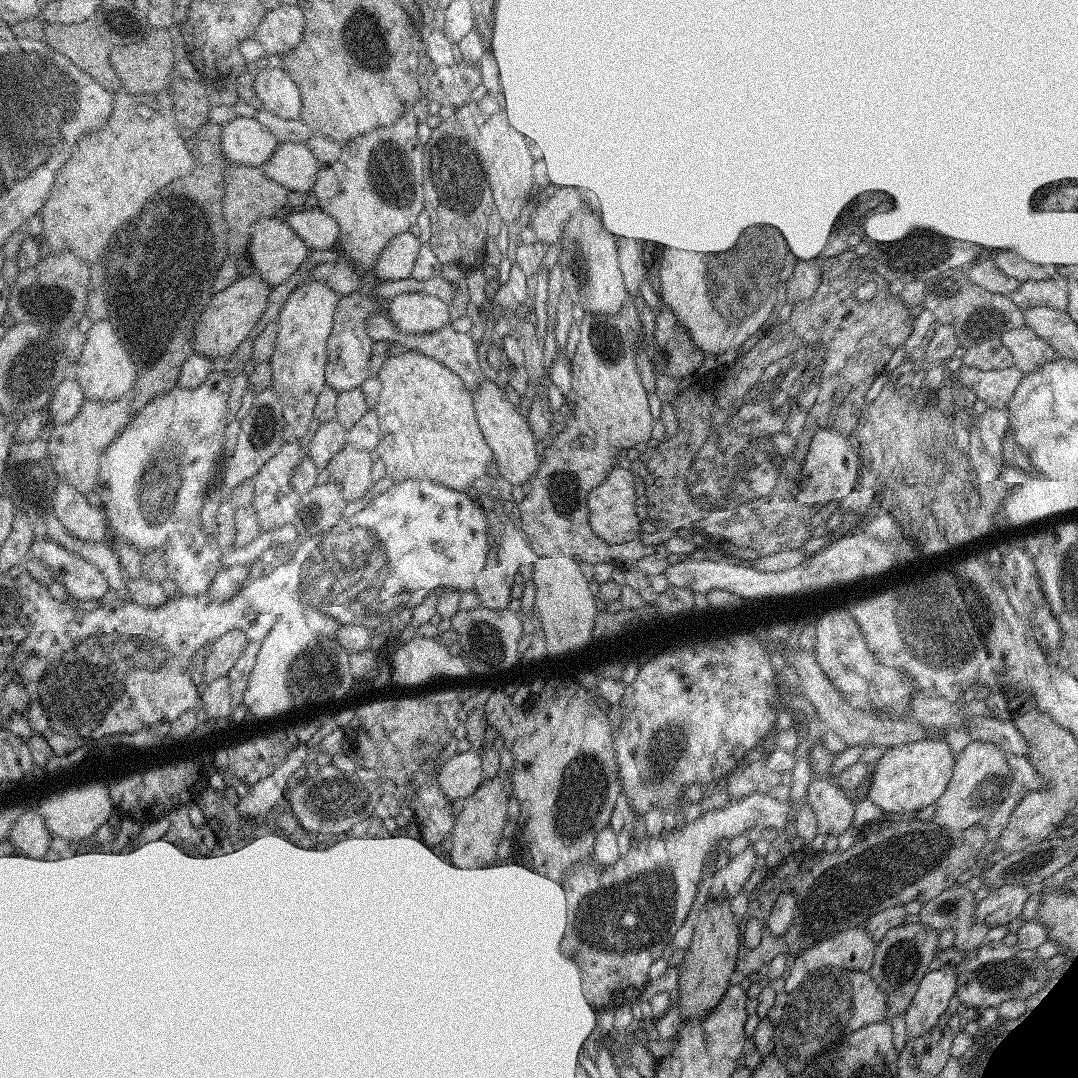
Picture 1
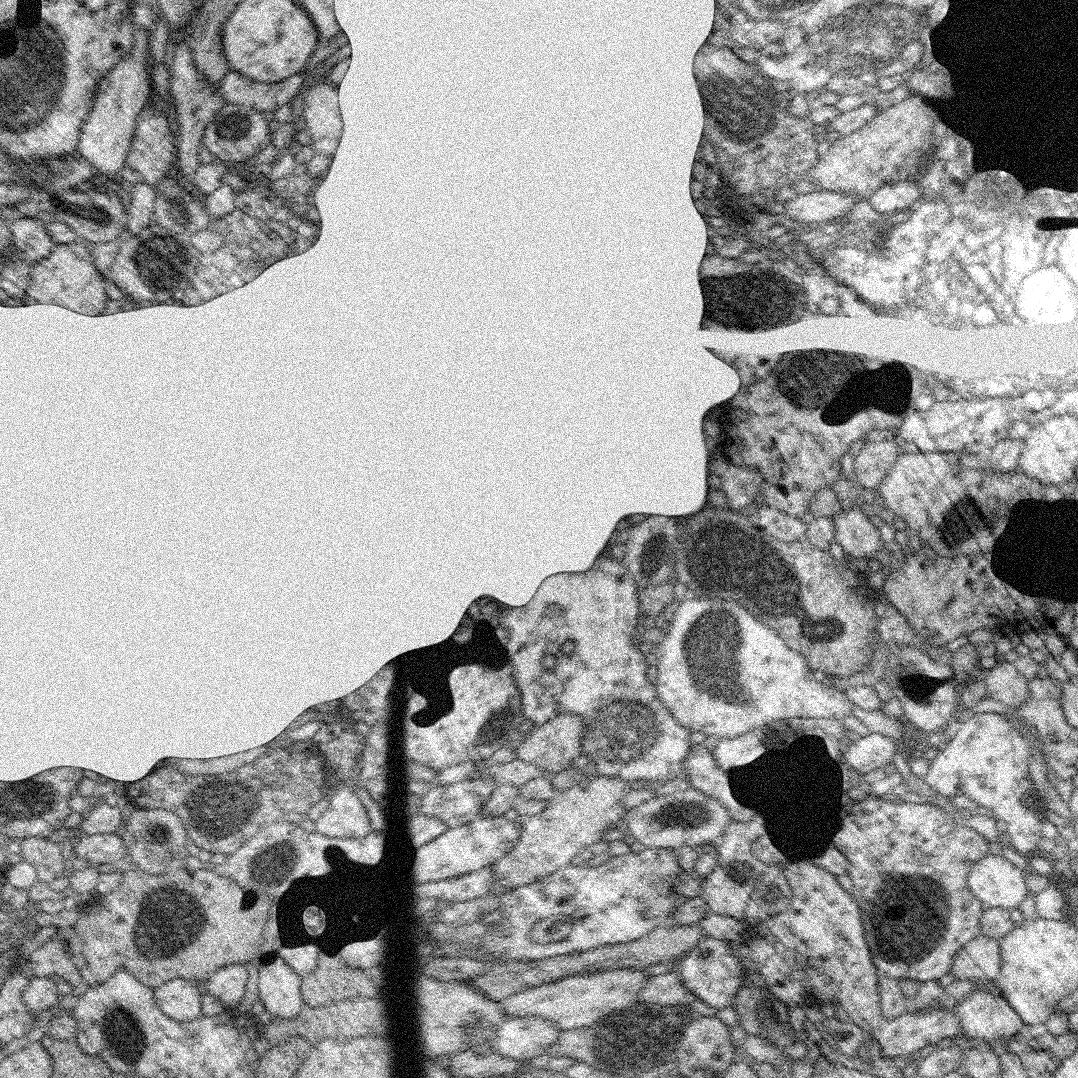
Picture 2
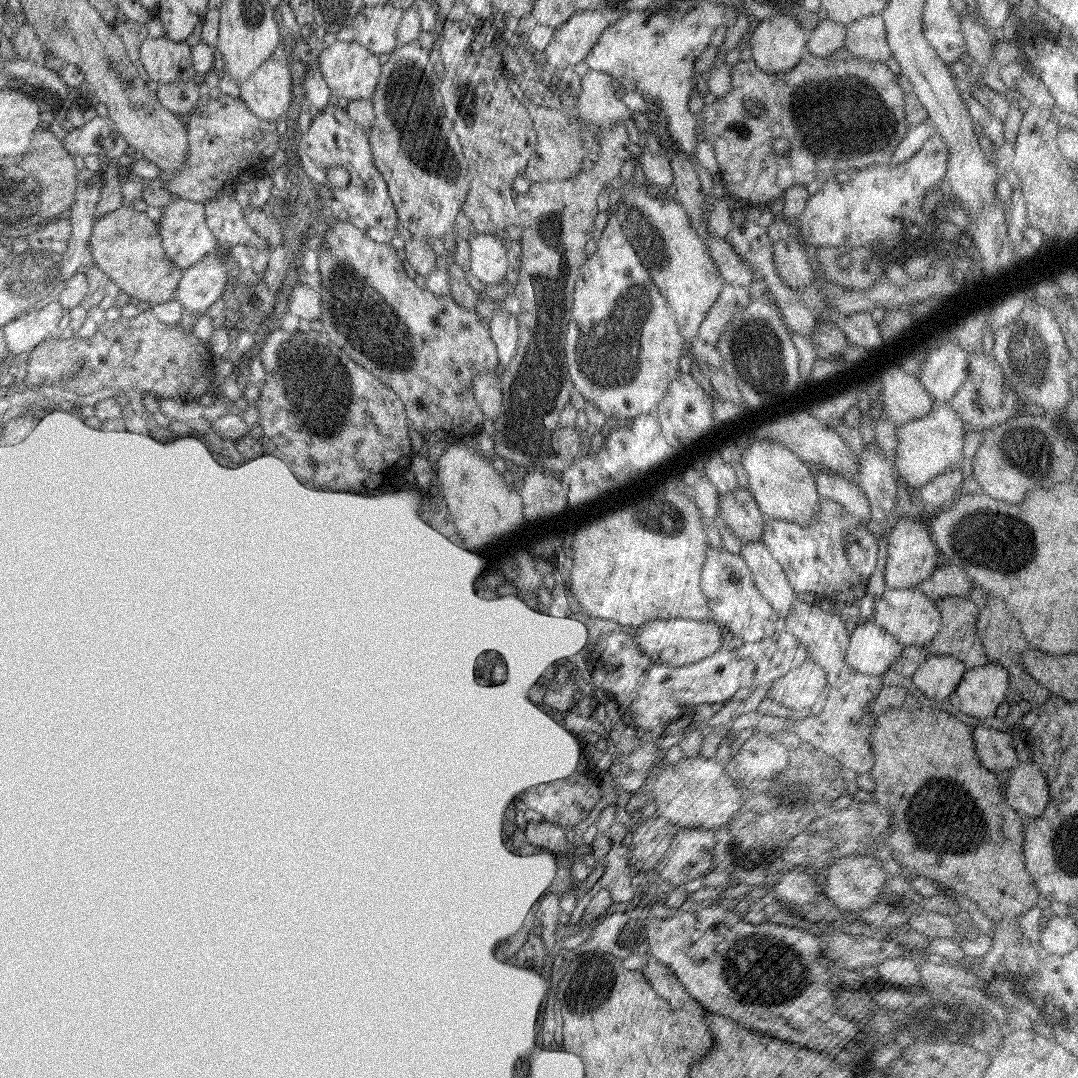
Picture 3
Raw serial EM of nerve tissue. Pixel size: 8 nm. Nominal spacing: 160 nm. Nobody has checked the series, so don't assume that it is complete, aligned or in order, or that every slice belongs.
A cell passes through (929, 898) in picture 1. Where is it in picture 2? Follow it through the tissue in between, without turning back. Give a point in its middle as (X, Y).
(765, 154)

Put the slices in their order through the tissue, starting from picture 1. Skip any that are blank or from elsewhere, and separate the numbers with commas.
1, 2, 3

